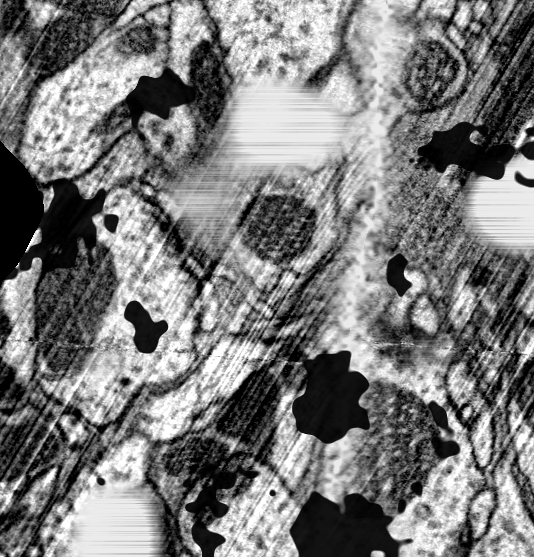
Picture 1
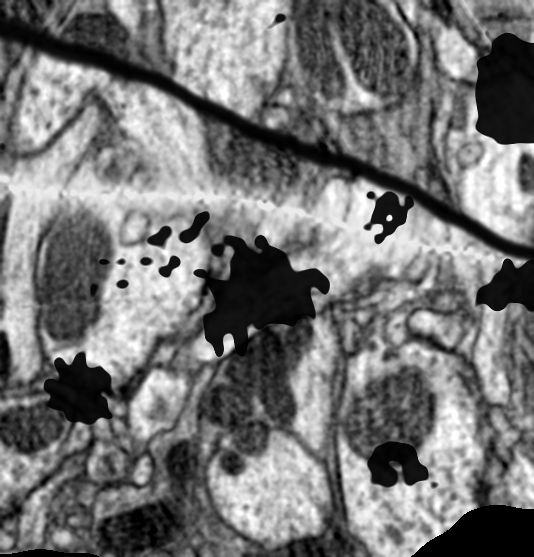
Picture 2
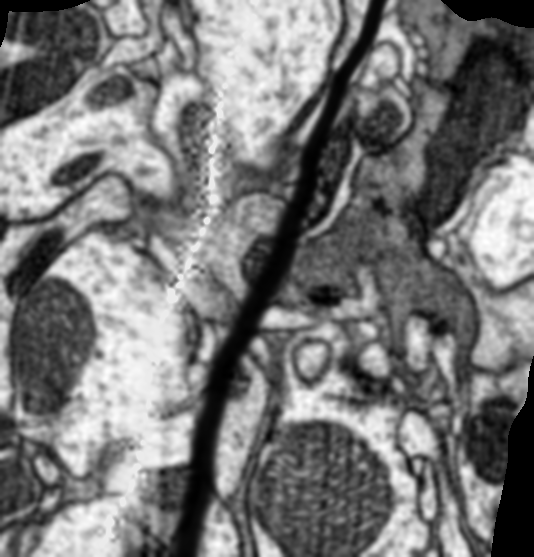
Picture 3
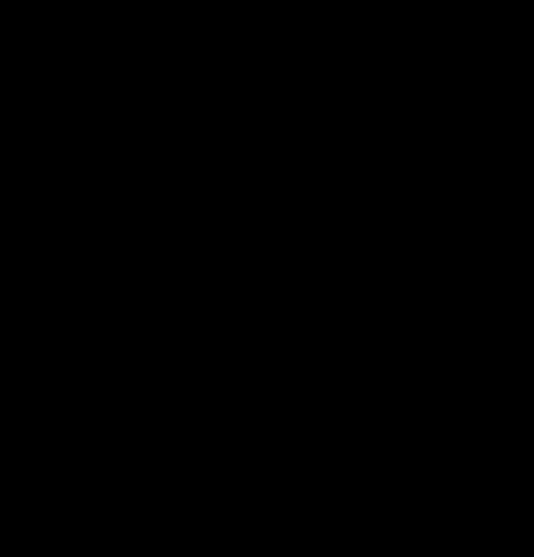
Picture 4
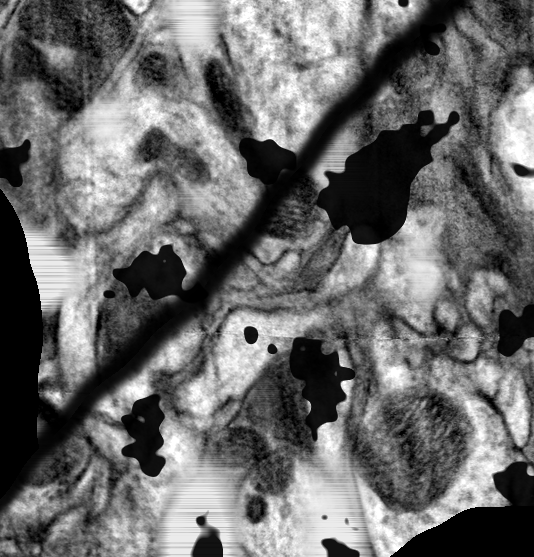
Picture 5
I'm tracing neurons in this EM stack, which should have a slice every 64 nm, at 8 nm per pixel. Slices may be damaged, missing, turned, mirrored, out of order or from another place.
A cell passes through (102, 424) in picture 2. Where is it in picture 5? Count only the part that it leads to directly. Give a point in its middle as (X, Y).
(111, 441)

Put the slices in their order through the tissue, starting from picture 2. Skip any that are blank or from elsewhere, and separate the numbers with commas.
2, 5, 1, 3

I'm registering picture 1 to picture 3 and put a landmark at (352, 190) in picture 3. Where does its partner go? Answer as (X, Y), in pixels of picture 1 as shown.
(400, 139)

